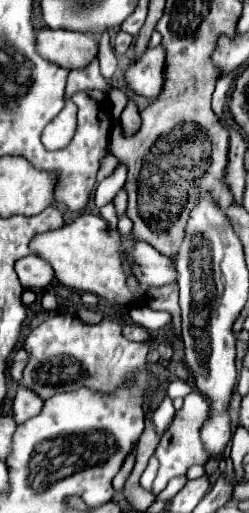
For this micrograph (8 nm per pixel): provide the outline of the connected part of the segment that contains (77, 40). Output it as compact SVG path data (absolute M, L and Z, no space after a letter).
M41 28L35 32L39 56L63 68L83 68L97 56L97 40L91 34Z

